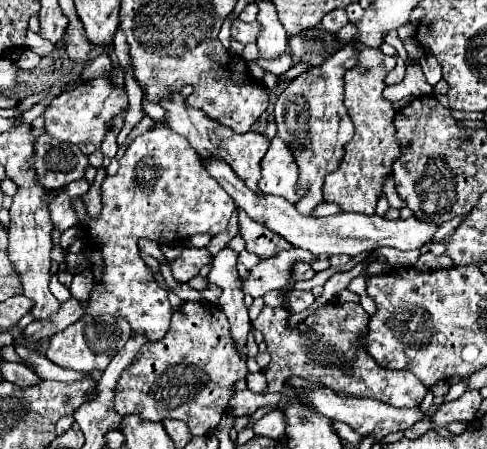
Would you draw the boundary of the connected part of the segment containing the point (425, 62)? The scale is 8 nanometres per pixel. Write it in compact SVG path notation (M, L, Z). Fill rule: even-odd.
M423 54L423 56L419 58L419 62L421 62L421 68L423 68L423 72L425 72L427 82L429 82L431 86L435 86L435 84L441 80L441 64L439 64L433 56L429 56L429 54Z

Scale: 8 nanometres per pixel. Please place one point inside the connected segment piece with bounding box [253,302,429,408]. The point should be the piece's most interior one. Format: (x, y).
(323, 350)

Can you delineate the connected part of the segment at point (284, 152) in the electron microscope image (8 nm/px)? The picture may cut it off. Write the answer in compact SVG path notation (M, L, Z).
M275 136L269 144L269 150L261 162L261 168L263 168L263 178L259 180L259 188L261 192L265 194L275 194L275 196L283 196L285 200L289 200L291 204L297 204L303 196L305 196L305 188L303 192L297 192L297 186L299 186L299 168L295 164L295 158L293 158L293 152L291 148L279 138Z

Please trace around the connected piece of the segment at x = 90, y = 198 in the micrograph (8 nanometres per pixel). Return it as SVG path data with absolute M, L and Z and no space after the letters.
M105 167L97 169L97 174L93 184L91 184L89 191L82 196L82 200L86 206L87 212L92 219L97 218L102 209L100 186L105 176Z

